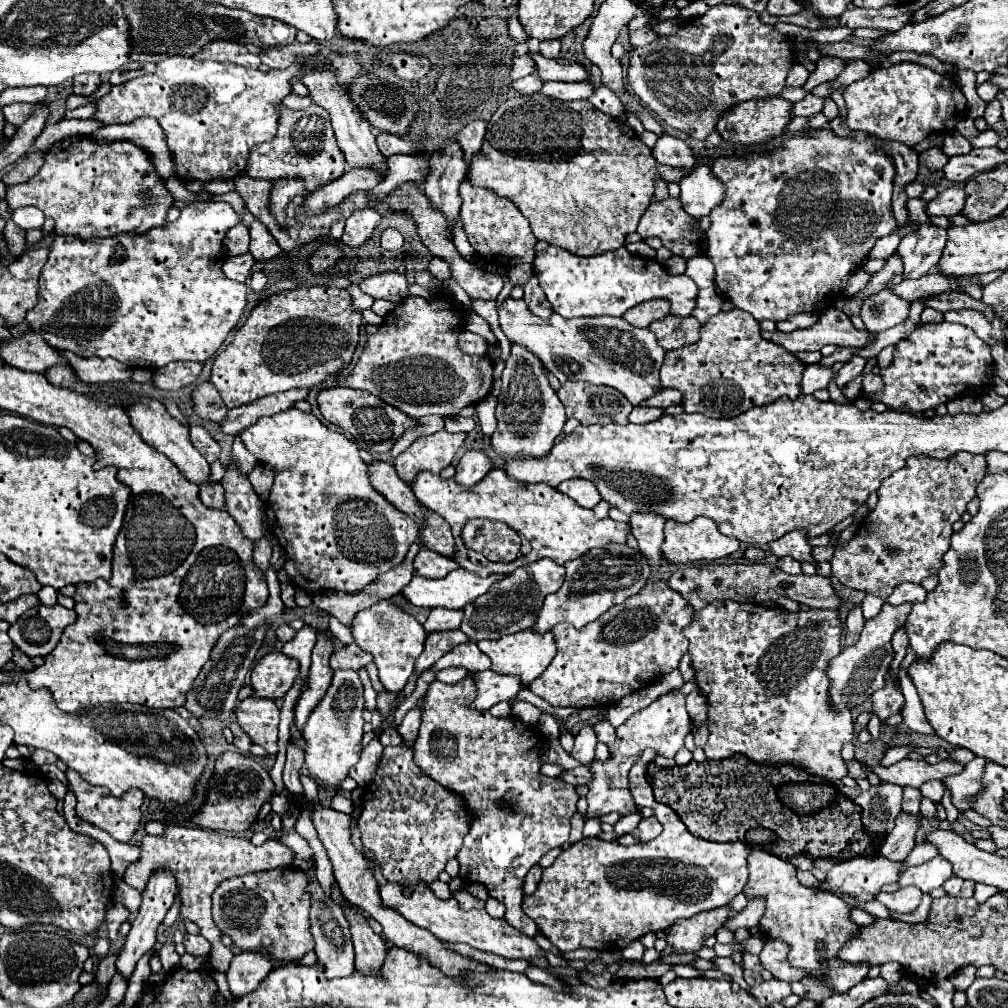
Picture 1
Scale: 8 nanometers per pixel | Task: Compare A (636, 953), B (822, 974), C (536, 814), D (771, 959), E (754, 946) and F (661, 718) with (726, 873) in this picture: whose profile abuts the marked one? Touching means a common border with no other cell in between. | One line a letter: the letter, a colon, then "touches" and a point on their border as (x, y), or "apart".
A: touches (628, 944)
B: touches (747, 869)
C: touches (527, 915)
D: apart
E: apart
F: touches (629, 771)

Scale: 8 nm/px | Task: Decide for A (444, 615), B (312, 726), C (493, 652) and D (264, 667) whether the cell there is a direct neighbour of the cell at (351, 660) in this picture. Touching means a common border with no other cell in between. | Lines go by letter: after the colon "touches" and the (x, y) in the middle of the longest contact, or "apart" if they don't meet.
A: apart
B: touches (345, 669)
C: apart
D: apart

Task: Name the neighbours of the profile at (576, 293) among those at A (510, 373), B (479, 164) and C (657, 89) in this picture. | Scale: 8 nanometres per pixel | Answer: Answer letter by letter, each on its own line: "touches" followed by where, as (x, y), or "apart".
A: apart
B: touches (581, 255)
C: apart

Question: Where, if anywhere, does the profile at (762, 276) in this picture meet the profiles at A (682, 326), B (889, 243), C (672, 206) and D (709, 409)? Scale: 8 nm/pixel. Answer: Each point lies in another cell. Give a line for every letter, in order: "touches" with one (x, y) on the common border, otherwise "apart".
A: apart
B: touches (876, 240)
C: touches (706, 243)
D: touches (748, 312)

